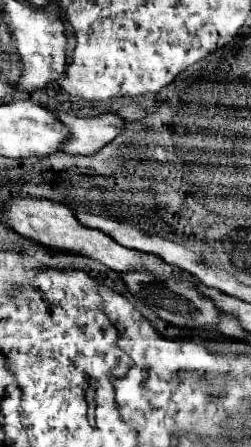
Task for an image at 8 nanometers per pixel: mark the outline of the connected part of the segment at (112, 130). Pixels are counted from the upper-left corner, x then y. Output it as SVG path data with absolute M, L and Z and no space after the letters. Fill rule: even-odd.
M55 113L63 125L67 125L73 137L63 145L69 155L93 155L107 143L111 143L125 127L125 121L115 113L103 113L97 117L75 117Z

